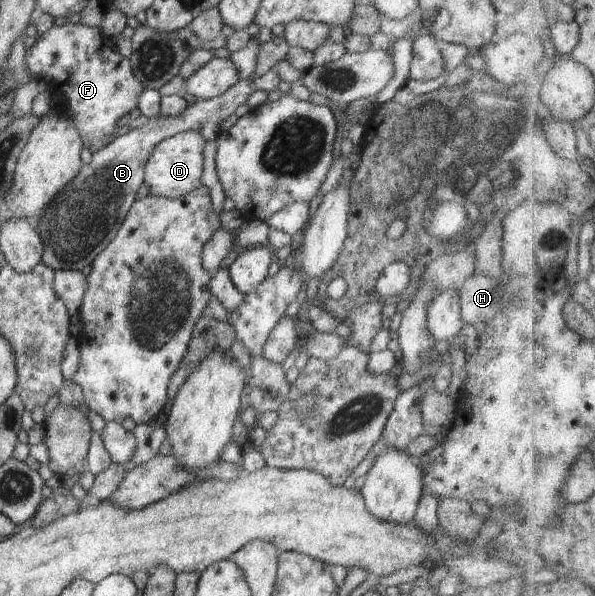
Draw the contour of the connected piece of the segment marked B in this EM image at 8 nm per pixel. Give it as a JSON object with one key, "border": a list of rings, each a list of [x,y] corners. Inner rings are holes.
{"border":[[[241,77],[227,92],[209,100],[197,100],[179,116],[153,116],[148,122],[117,136],[105,148],[93,152],[91,162],[82,165],[77,176],[47,204],[43,216],[34,221],[43,243],[41,263],[56,270],[81,271],[117,236],[123,220],[133,206],[135,193],[144,184],[144,170],[157,144],[181,131],[201,132],[207,142],[217,142],[224,119],[247,102],[253,92],[249,77]]]}

